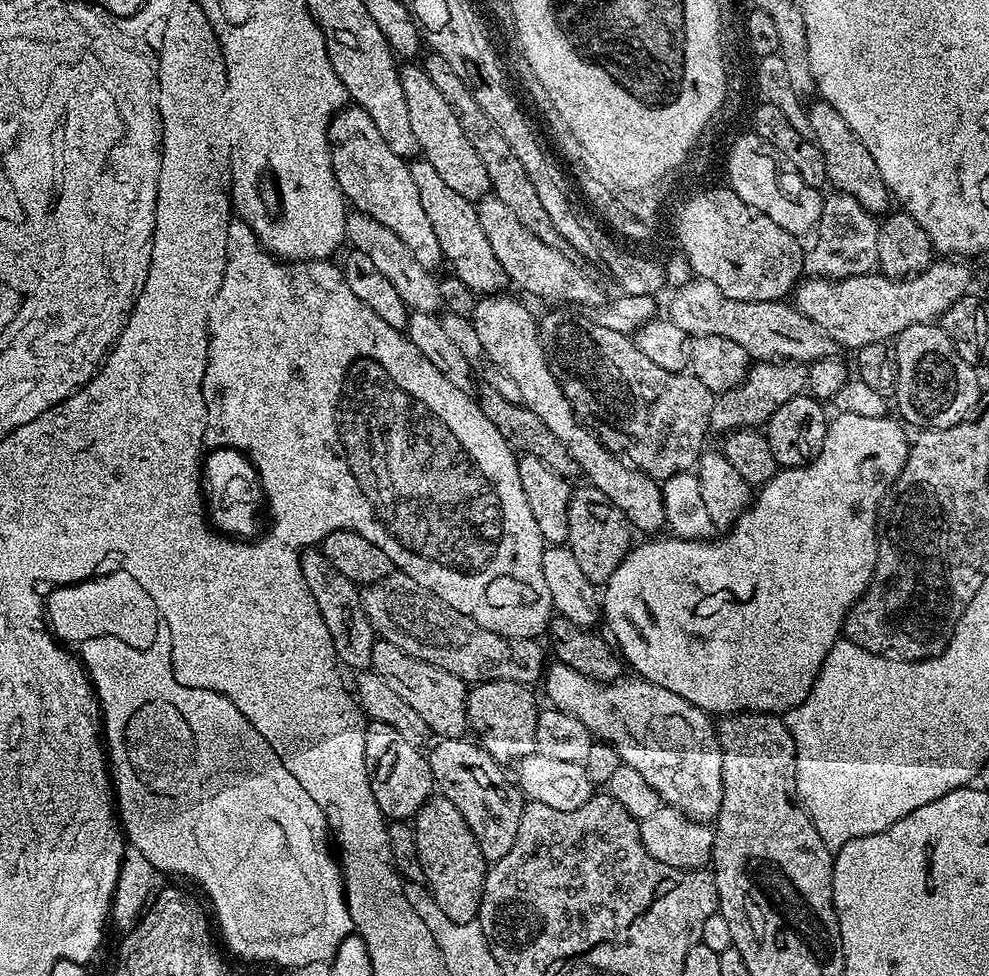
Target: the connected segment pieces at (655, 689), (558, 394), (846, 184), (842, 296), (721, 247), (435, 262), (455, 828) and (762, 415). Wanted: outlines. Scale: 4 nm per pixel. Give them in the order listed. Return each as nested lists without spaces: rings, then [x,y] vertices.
[[[552,662],[547,665],[546,675],[543,677],[542,685],[544,684],[544,692],[549,696],[551,707],[560,709],[564,712],[572,713],[589,728],[593,737],[597,741],[611,745],[621,761],[629,764],[634,770],[638,770],[638,774],[642,774],[642,778],[646,778],[646,782],[653,790],[660,795],[661,801],[665,805],[677,808],[679,812],[691,817],[697,822],[712,822],[720,815],[720,807],[722,806],[722,798],[724,797],[724,786],[722,780],[723,758],[722,750],[720,749],[720,738],[718,735],[717,725],[714,723],[713,717],[709,713],[703,712],[698,706],[694,706],[690,702],[686,702],[686,698],[682,698],[678,694],[674,694],[670,690],[666,690],[662,686],[658,686],[654,682],[643,678],[621,678],[611,682],[601,682],[598,680],[591,680],[582,674],[578,674],[578,670],[574,670],[570,666],[559,662]]]
[[[485,295],[477,299],[476,308],[470,317],[487,359],[498,365],[510,378],[514,378],[515,383],[519,385],[519,392],[523,395],[524,407],[538,414],[538,418],[546,422],[549,430],[554,430],[556,437],[570,450],[573,465],[588,475],[587,483],[602,490],[606,498],[616,503],[618,510],[626,514],[637,533],[659,533],[656,531],[660,527],[664,528],[666,524],[661,485],[639,468],[625,462],[619,455],[616,457],[586,425],[580,424],[579,418],[572,413],[572,401],[560,387],[557,373],[546,359],[546,349],[540,340],[537,317],[532,317],[531,310],[522,301],[506,295]]]
[[[817,99],[816,104],[808,104],[807,111],[811,128],[815,131],[816,144],[822,150],[822,158],[826,158],[826,174],[828,184],[837,192],[850,194],[866,211],[873,214],[884,214],[889,211],[890,193],[882,174],[878,174],[878,162],[874,162],[870,150],[862,146],[858,134],[846,126],[842,114],[834,110],[825,100]]]
[[[940,258],[924,272],[907,278],[893,278],[883,274],[851,276],[845,280],[822,280],[808,278],[795,289],[794,307],[806,318],[810,318],[837,345],[844,344],[851,350],[859,350],[862,346],[870,346],[874,342],[888,342],[900,335],[906,326],[930,324],[939,321],[958,298],[969,295],[972,284],[972,272],[965,261],[960,258]]]
[[[725,186],[721,191],[711,191],[701,196],[695,203],[684,205],[680,216],[675,217],[676,236],[680,239],[679,251],[684,252],[692,266],[692,271],[699,279],[714,282],[726,298],[734,298],[742,302],[783,301],[784,296],[793,291],[801,283],[805,275],[804,249],[797,237],[790,235],[778,222],[766,218],[758,210],[746,206],[738,194]]]
[[[345,106],[333,117],[328,128],[328,142],[332,169],[345,199],[359,213],[378,220],[393,231],[424,268],[431,272],[438,271],[445,258],[430,218],[419,201],[418,186],[410,175],[409,163],[405,157],[394,154],[378,126],[370,119],[370,114],[355,106]]]
[[[436,794],[416,813],[414,831],[420,870],[438,906],[442,906],[450,922],[473,923],[480,915],[484,876],[488,873],[489,865],[466,818],[462,818],[454,802]]]
[[[765,360],[751,365],[748,375],[738,386],[719,393],[712,401],[710,410],[710,428],[713,433],[727,434],[739,432],[742,428],[759,429],[767,425],[769,418],[782,406],[782,402],[790,402],[790,398],[801,395],[808,386],[808,365],[797,364],[795,360]]]

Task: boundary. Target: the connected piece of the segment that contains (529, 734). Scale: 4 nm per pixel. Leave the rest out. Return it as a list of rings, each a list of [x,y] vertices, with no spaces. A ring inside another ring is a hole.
[[[491,680],[481,684],[471,685],[468,689],[468,723],[475,739],[484,747],[494,759],[502,766],[508,763],[519,762],[533,755],[536,749],[536,723],[541,714],[541,709],[536,708],[536,696],[533,689],[526,684],[510,682],[509,680]]]

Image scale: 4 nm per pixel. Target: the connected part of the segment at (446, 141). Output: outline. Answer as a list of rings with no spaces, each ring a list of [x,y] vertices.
[[[419,63],[405,64],[408,65],[400,68],[400,85],[406,98],[406,110],[410,113],[410,126],[414,130],[414,138],[418,138],[419,155],[428,160],[430,166],[438,170],[438,175],[455,192],[462,194],[462,198],[473,202],[483,200],[492,192],[490,174],[486,174],[486,165],[478,156],[474,142],[470,142],[466,130],[462,128],[462,122],[458,122],[458,114],[454,114],[450,102],[446,102],[438,86],[430,82]]]

